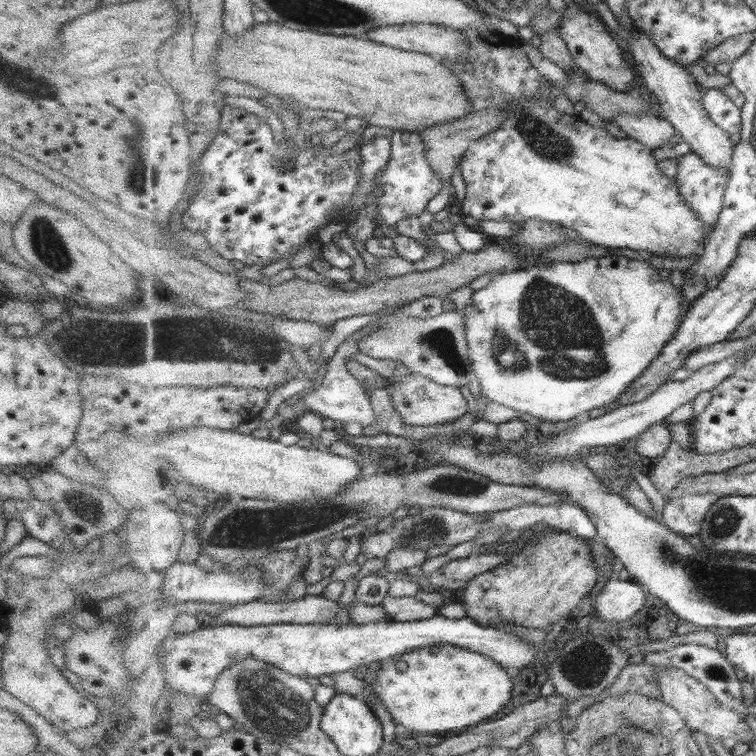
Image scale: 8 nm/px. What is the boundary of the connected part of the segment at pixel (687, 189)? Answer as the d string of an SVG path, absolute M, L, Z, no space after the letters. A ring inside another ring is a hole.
M689 152L678 158L678 173L676 174L679 193L683 203L687 204L697 217L710 226L711 229L720 221L724 210L725 192L730 180L729 170L707 164L698 154Z

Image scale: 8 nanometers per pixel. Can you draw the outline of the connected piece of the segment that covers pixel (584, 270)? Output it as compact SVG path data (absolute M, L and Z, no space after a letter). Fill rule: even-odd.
M628 253L613 254L611 258L591 258L585 262L559 262L543 265L535 265L528 270L517 269L512 272L494 275L491 282L482 289L473 292L472 301L465 307L465 337L469 347L469 358L472 362L473 372L481 393L491 400L505 406L526 412L539 419L551 421L553 423L571 420L582 412L593 410L593 408L603 408L608 404L613 404L652 364L664 349L664 346L671 341L681 327L681 314L683 308L686 312L693 301L685 304L683 288L675 287L670 279L661 278L659 271L645 261L643 256L634 256Z

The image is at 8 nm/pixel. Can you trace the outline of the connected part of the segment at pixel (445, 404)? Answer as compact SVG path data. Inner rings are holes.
M426 376L414 377L397 384L397 394L389 394L392 405L399 411L404 422L412 426L435 426L451 423L469 412L467 400L459 387L445 386Z

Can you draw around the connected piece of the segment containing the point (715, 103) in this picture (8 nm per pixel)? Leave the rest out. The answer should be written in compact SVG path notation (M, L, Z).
M721 88L705 91L704 105L713 122L716 122L727 134L737 134L742 129L742 108L729 98Z

